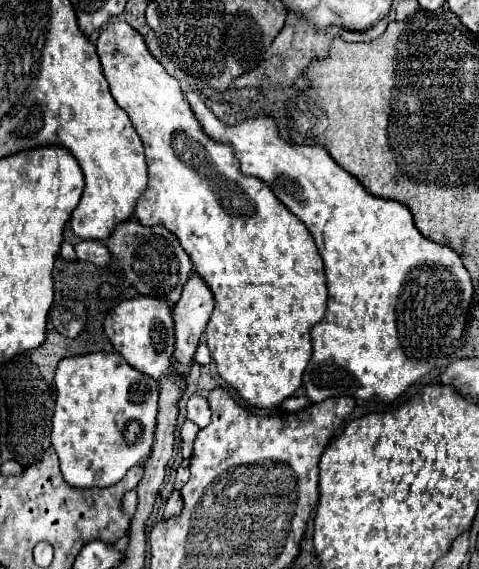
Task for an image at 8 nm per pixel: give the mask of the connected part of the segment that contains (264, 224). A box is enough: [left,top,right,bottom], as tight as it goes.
[96,21,328,409]

